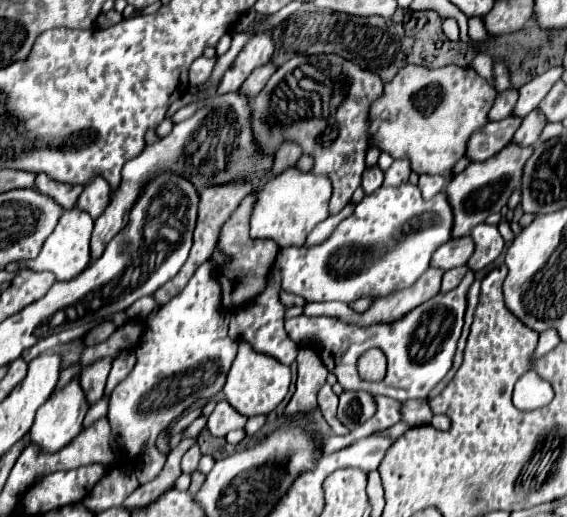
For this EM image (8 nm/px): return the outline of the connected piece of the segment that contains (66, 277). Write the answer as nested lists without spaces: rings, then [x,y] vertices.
[[[77,207],[75,209],[65,209],[63,215],[57,221],[57,227],[53,229],[53,233],[45,239],[43,249],[39,251],[39,255],[35,259],[31,259],[31,261],[25,261],[21,265],[21,269],[49,271],[49,273],[55,275],[57,281],[71,281],[83,269],[87,269],[87,265],[91,261],[91,253],[89,253],[91,231],[93,231],[93,219],[91,219],[89,213],[83,213]]]

